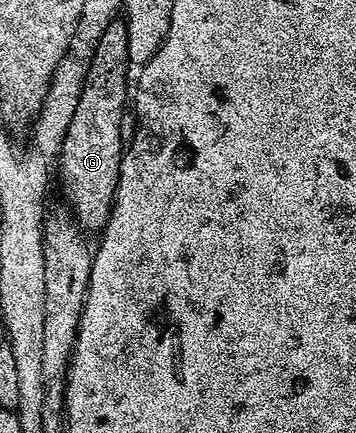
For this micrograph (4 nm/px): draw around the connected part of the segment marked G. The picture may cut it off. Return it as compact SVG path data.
M117 17L113 19L105 28L101 31L101 36L97 35L95 39L95 46L93 48L93 60L90 63L90 69L84 80L84 87L82 89L82 97L79 101L77 110L75 110L74 120L71 121L70 128L67 129L66 137L61 142L59 164L63 169L63 175L67 181L65 191L69 194L69 197L73 203L73 209L77 213L75 216L76 222L80 224L86 232L92 233L92 231L100 232L102 228L109 222L109 215L113 212L113 196L117 194L117 178L121 175L121 156L123 154L123 143L121 147L121 122L125 119L125 102L130 102L131 91L129 95L129 71L131 72L131 64L129 61L129 45L128 45L128 23L124 18Z

